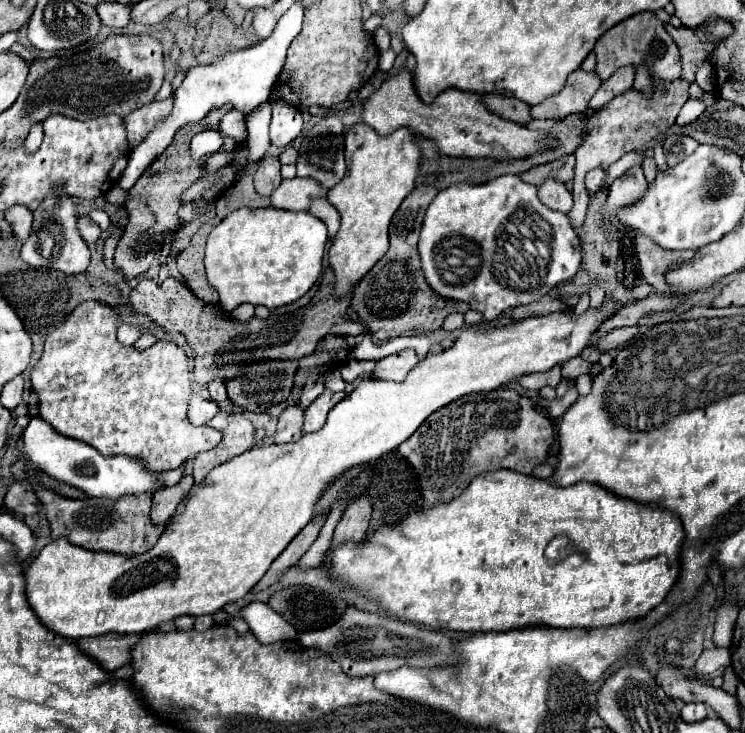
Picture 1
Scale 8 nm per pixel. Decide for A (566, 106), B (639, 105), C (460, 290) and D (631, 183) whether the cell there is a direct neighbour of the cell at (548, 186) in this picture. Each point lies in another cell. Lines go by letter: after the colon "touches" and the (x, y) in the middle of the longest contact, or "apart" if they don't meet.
A: apart
B: touches (572, 202)
C: touches (547, 205)
D: apart

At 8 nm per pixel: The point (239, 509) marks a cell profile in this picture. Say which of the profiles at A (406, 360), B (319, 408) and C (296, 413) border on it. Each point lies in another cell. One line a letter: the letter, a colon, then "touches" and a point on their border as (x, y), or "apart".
A: touches (394, 380)
B: touches (326, 416)
C: touches (289, 441)

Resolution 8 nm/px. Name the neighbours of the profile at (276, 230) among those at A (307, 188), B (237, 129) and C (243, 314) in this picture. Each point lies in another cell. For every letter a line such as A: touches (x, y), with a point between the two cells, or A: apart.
A: touches (289, 209)
B: apart
C: touches (243, 303)

